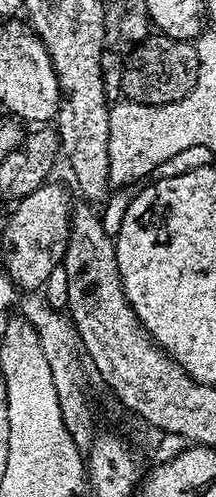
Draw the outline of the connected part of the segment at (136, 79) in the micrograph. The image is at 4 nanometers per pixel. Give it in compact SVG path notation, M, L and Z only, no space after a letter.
M157 31L137 42L125 58L121 77L121 96L141 105L167 105L184 99L196 87L200 75L197 44L172 39Z

